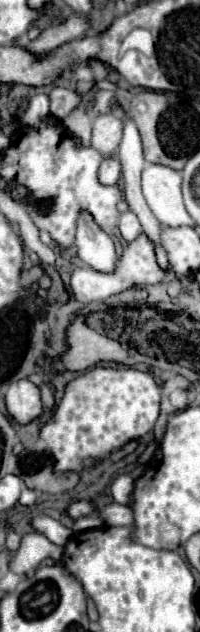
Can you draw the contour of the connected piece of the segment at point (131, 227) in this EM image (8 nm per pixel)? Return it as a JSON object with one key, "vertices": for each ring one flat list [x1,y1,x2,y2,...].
{"vertices":[[131,210,121,214,121,220,119,220,119,232,121,232,121,236,123,236,125,242,137,240,137,236,143,232,143,230,141,230,141,224,139,224,139,220,137,220,137,216,135,216]]}

